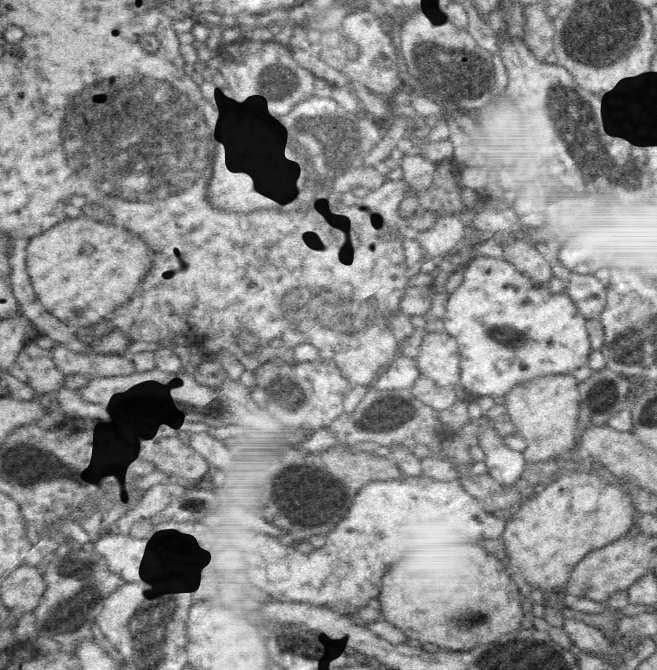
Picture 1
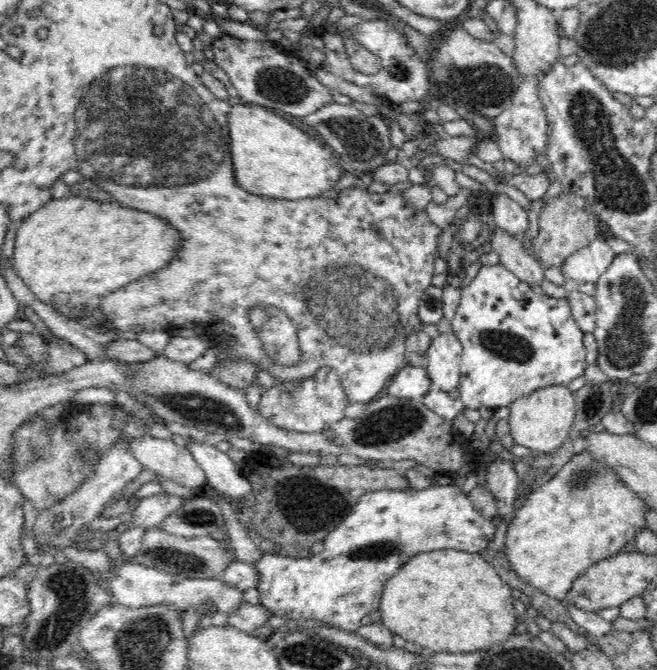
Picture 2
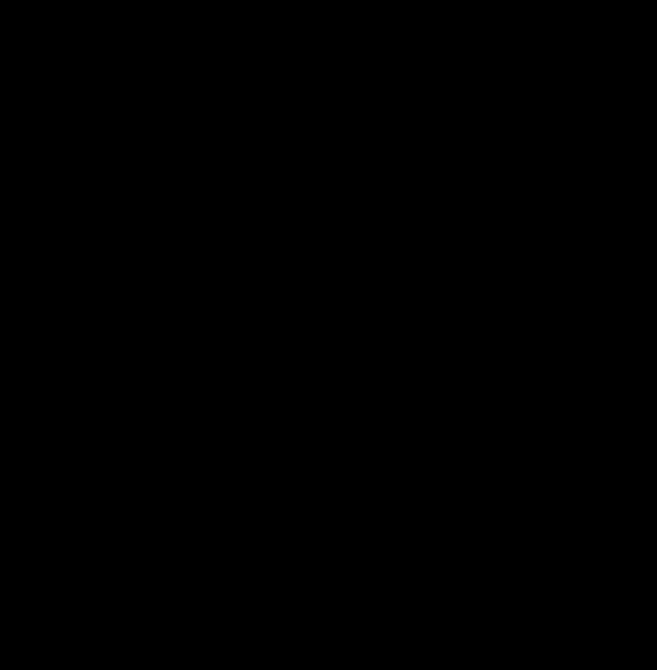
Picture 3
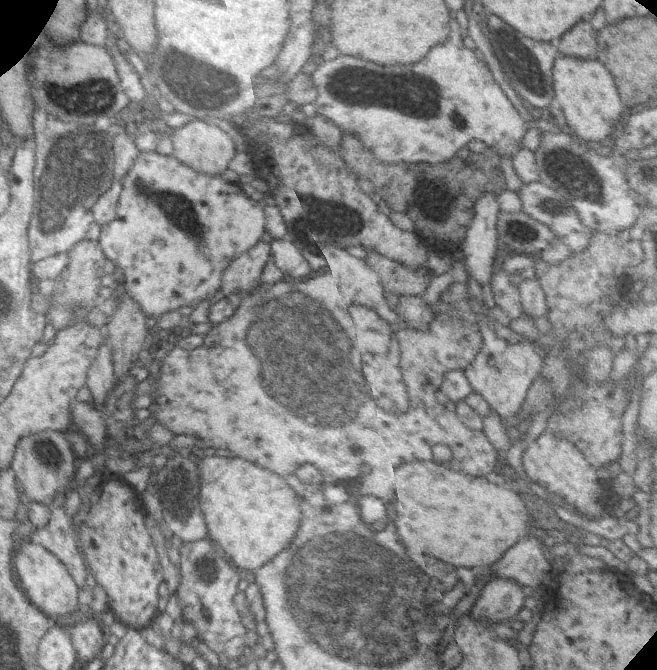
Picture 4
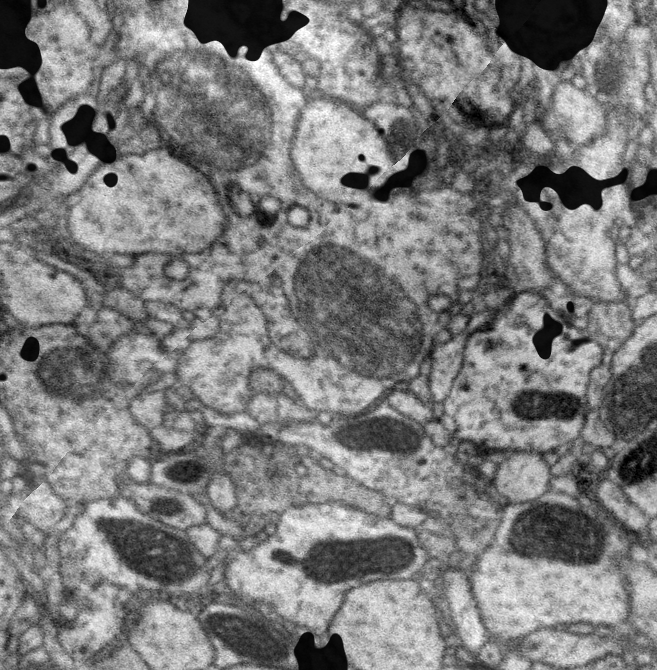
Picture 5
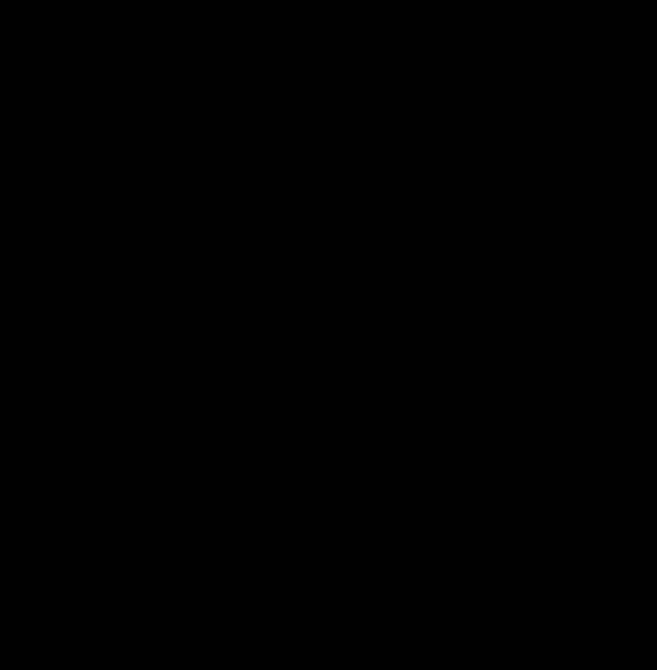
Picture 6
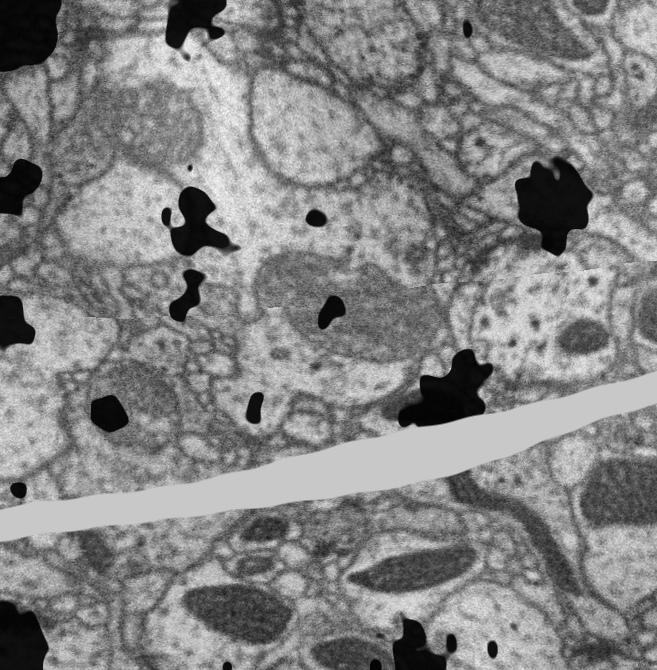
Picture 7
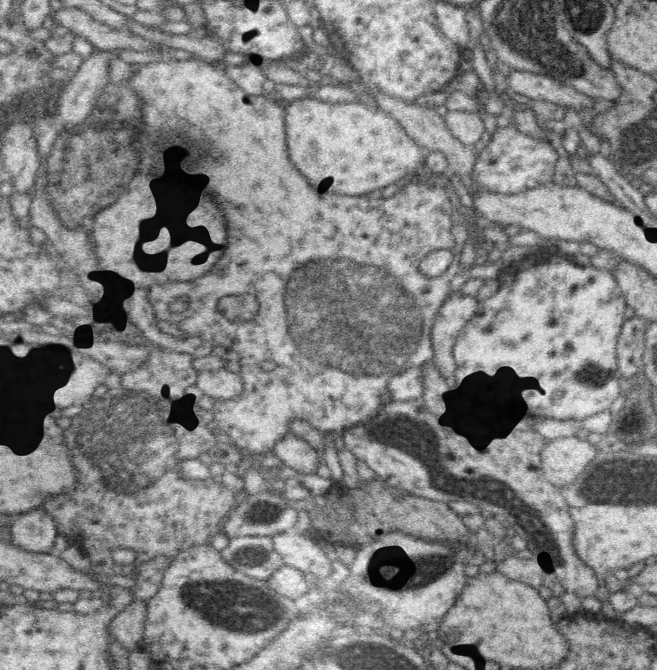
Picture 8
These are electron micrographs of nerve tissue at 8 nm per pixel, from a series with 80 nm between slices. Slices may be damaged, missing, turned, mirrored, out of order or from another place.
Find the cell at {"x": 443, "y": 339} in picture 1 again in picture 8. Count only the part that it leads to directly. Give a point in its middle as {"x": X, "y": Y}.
{"x": 458, "y": 311}

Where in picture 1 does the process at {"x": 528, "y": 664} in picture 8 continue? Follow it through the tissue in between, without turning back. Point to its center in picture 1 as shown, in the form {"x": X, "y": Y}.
{"x": 458, "y": 596}

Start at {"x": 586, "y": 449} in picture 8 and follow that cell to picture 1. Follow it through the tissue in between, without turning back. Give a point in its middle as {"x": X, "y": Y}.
{"x": 547, "y": 412}

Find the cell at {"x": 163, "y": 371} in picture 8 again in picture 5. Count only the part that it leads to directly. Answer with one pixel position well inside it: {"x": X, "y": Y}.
{"x": 111, "y": 325}

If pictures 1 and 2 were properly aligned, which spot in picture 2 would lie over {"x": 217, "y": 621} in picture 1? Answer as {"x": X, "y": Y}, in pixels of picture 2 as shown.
{"x": 218, "y": 638}

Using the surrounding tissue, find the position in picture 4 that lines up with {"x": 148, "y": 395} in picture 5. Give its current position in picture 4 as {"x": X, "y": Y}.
{"x": 520, "y": 316}

